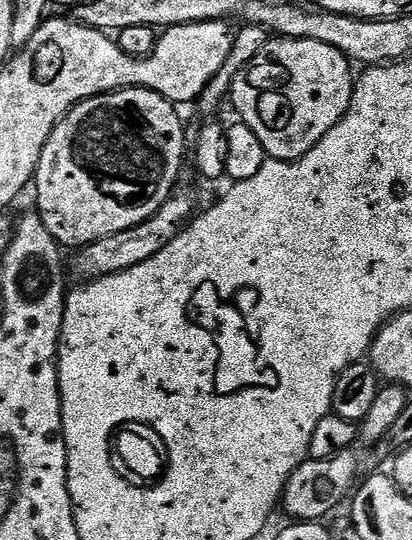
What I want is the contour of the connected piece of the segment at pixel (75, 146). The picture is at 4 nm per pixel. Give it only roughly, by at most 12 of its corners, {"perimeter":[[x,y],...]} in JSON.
{"perimeter":[[85,99],[35,176],[47,233],[80,249],[147,221],[185,163],[175,104]]}

